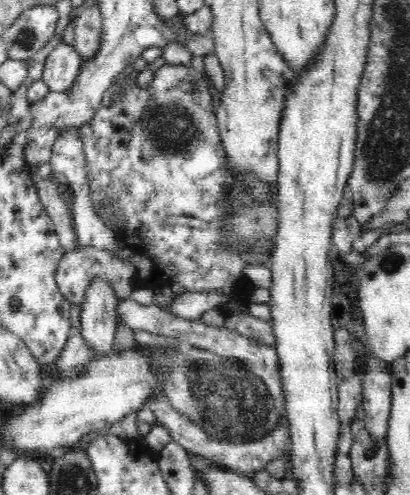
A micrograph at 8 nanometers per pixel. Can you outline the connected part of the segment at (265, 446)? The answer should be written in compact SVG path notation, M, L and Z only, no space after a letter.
M154 392L154 398L150 398L146 402L146 407L152 410L158 423L169 430L174 442L180 444L188 453L206 458L206 461L210 465L214 465L214 467L222 468L226 471L234 471L248 479L252 479L258 472L265 471L266 466L271 461L287 460L289 458L290 432L285 415L280 416L280 420L274 426L274 430L270 430L270 433L266 434L262 439L246 443L232 443L210 437L200 425L192 422L175 408L172 408L170 401L164 394L160 396Z

